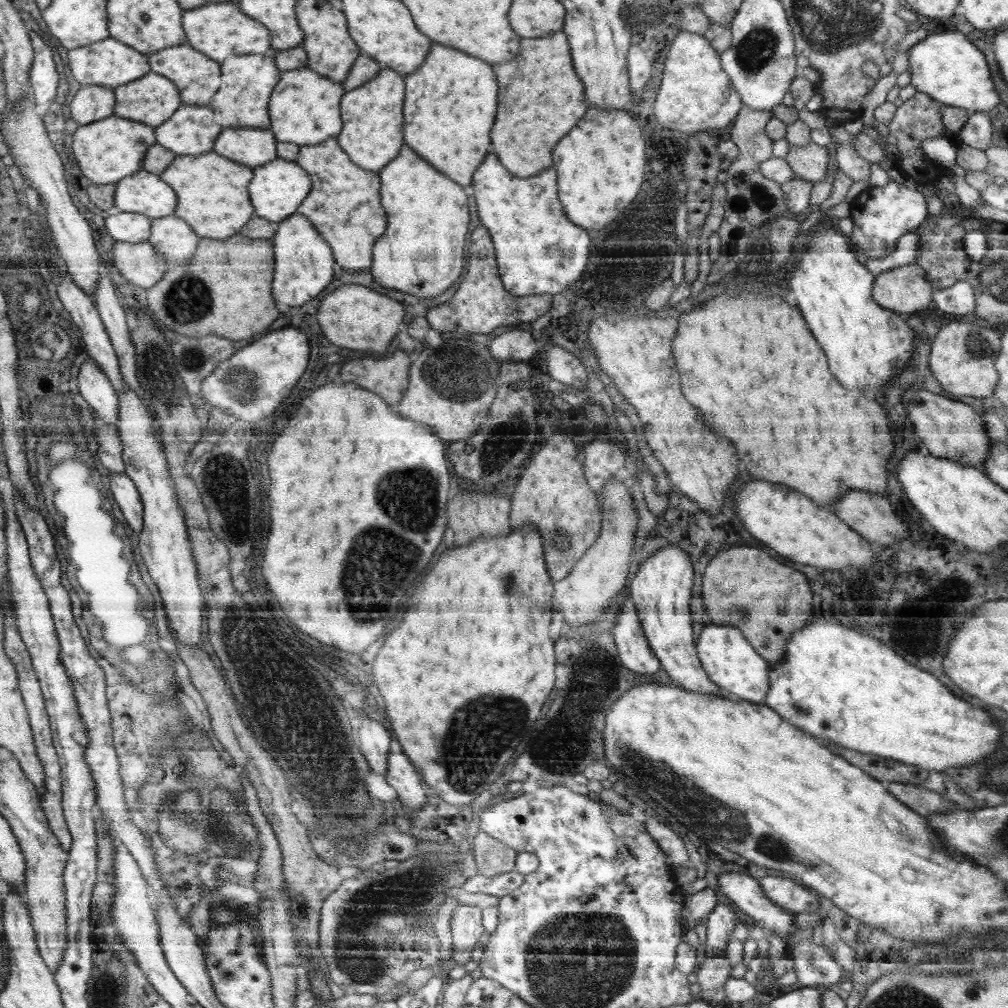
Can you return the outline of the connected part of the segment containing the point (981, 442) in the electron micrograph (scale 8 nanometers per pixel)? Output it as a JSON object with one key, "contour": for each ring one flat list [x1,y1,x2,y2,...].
{"contour":[[906,390,902,395,902,404,906,407,907,418,913,425,916,436,921,438,922,444,932,456,982,468,981,462,987,458,991,449,991,438,987,435,983,417,967,403,944,398,944,394,930,394,926,390]]}

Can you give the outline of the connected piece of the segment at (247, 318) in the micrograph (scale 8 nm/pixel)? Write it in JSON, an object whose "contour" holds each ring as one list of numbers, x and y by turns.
{"contour":[[239,232,230,240,203,238,193,260,186,266,172,266,164,280,148,292,149,306,163,328,196,338,220,334,244,340,278,318,270,288,275,275,272,238,254,240]]}

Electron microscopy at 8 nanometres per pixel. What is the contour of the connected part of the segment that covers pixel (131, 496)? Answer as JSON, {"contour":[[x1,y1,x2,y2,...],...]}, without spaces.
{"contour":[[110,471,111,488,117,503,124,509,133,530,140,533,145,529,145,506,136,481,127,472]]}

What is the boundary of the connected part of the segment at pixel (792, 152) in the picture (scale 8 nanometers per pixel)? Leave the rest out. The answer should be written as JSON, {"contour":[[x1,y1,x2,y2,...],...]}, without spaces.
{"contour":[[811,142,808,146,791,145,784,160,798,178,816,183,826,178,830,154,824,145]]}

